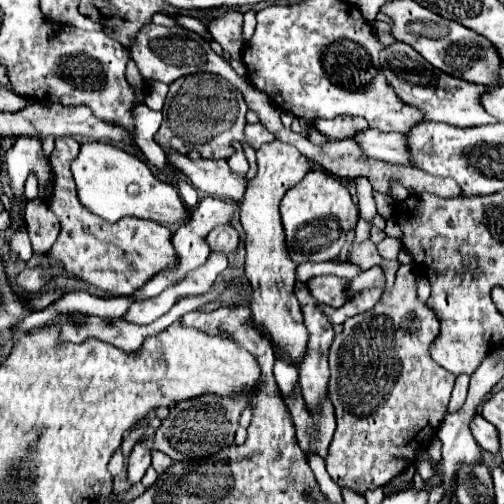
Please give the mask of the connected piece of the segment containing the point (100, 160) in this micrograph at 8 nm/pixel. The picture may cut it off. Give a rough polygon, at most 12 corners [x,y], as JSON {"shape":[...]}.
{"shape":[[82,142],[70,170],[84,208],[188,222],[178,192],[112,144]]}

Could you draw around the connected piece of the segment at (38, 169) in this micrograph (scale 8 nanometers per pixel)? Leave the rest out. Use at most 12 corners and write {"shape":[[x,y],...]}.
{"shape":[[20,136],[6,152],[16,202],[28,174],[38,178],[38,198],[52,192],[52,168],[42,136]]}

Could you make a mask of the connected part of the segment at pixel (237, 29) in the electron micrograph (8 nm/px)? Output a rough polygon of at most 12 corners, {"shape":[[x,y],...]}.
{"shape":[[226,12],[208,22],[212,38],[240,60],[242,14]]}

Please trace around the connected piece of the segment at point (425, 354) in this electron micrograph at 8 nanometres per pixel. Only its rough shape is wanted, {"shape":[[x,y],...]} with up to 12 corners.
{"shape":[[412,264],[330,346],[326,470],[364,496],[436,438],[456,382]]}

